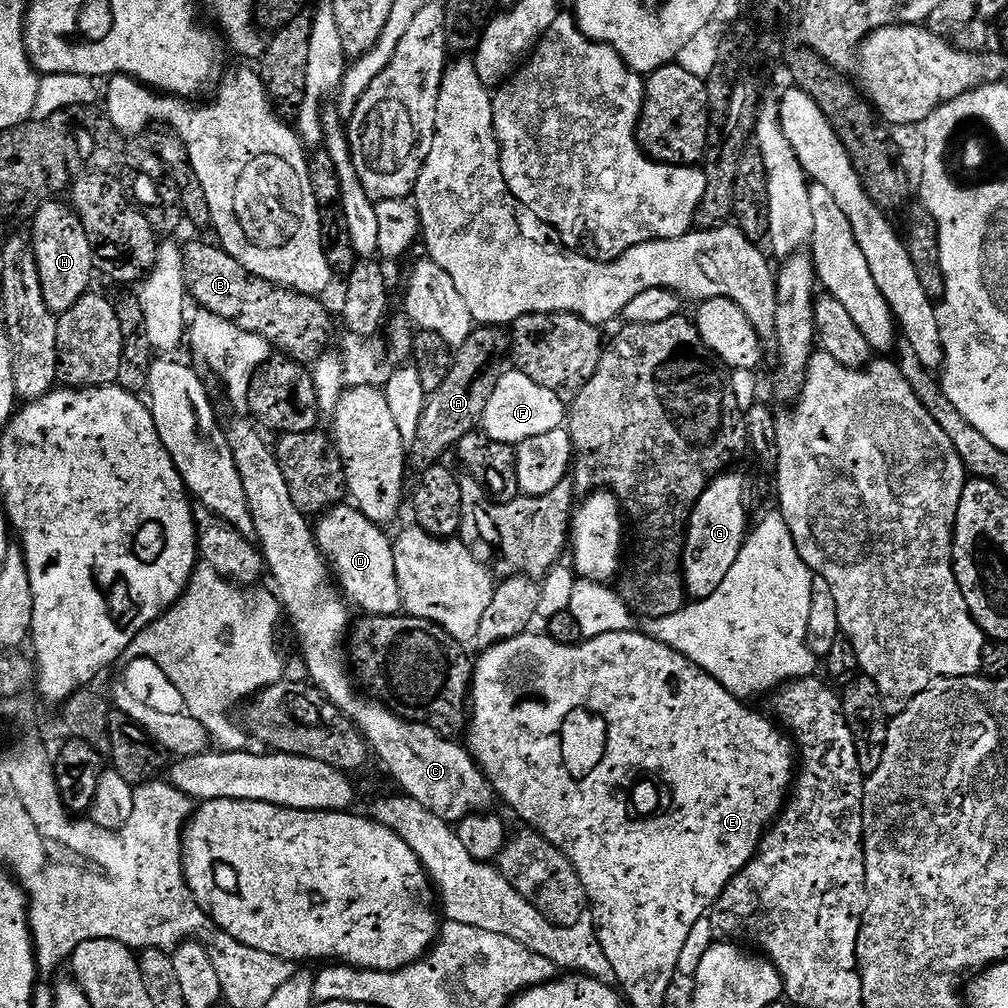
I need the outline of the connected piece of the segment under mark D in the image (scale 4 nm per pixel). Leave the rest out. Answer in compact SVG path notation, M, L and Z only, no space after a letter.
M344 502L337 504L334 508L329 508L327 512L319 517L318 523L314 528L316 545L320 547L320 551L325 561L330 565L335 579L336 576L340 579L341 585L339 584L339 587L342 589L343 595L347 597L353 605L356 603L357 606L361 608L361 613L369 616L397 615L397 613L401 611L402 605L400 603L398 578L394 570L393 537L391 535L388 537L387 534L384 533L387 531L385 531L381 525L369 524L368 519L366 519L355 506L349 506Z

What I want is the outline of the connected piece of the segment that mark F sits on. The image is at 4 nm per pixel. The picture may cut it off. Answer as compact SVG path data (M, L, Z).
M515 370L505 371L502 378L498 378L498 386L494 386L494 395L491 396L489 404L486 406L486 414L482 421L482 431L494 442L502 442L518 446L530 438L538 438L538 434L550 434L550 430L558 430L566 420L565 401L546 386L538 386L534 378L526 378L526 374Z

